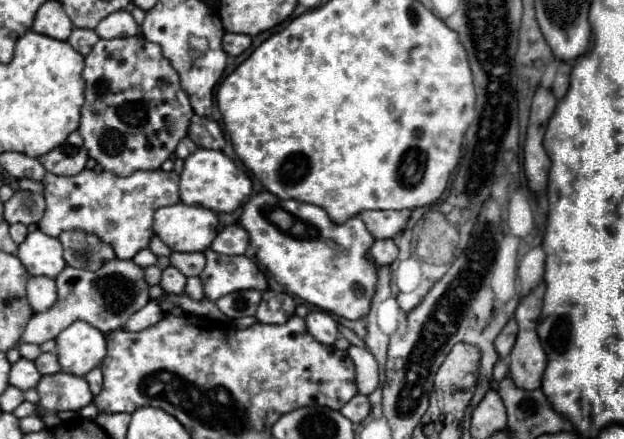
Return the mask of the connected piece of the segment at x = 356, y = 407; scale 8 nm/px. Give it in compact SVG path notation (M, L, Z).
M355 395L349 403L345 403L343 405L343 409L341 409L341 413L349 419L349 421L353 421L353 423L361 423L367 415L369 415L369 411L371 411L371 405L369 405L369 399L365 397L365 395Z

